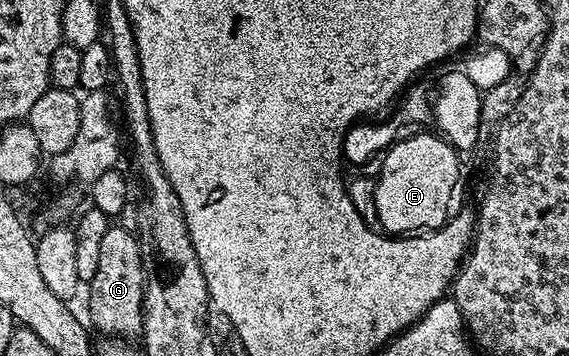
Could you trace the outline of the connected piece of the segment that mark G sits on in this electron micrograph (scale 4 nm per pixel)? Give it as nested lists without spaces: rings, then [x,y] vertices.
[[[108,225],[101,239],[101,260],[97,260],[97,276],[89,283],[91,295],[87,306],[91,309],[90,325],[100,330],[100,335],[135,340],[143,332],[143,280],[145,271],[139,239],[123,226]]]

